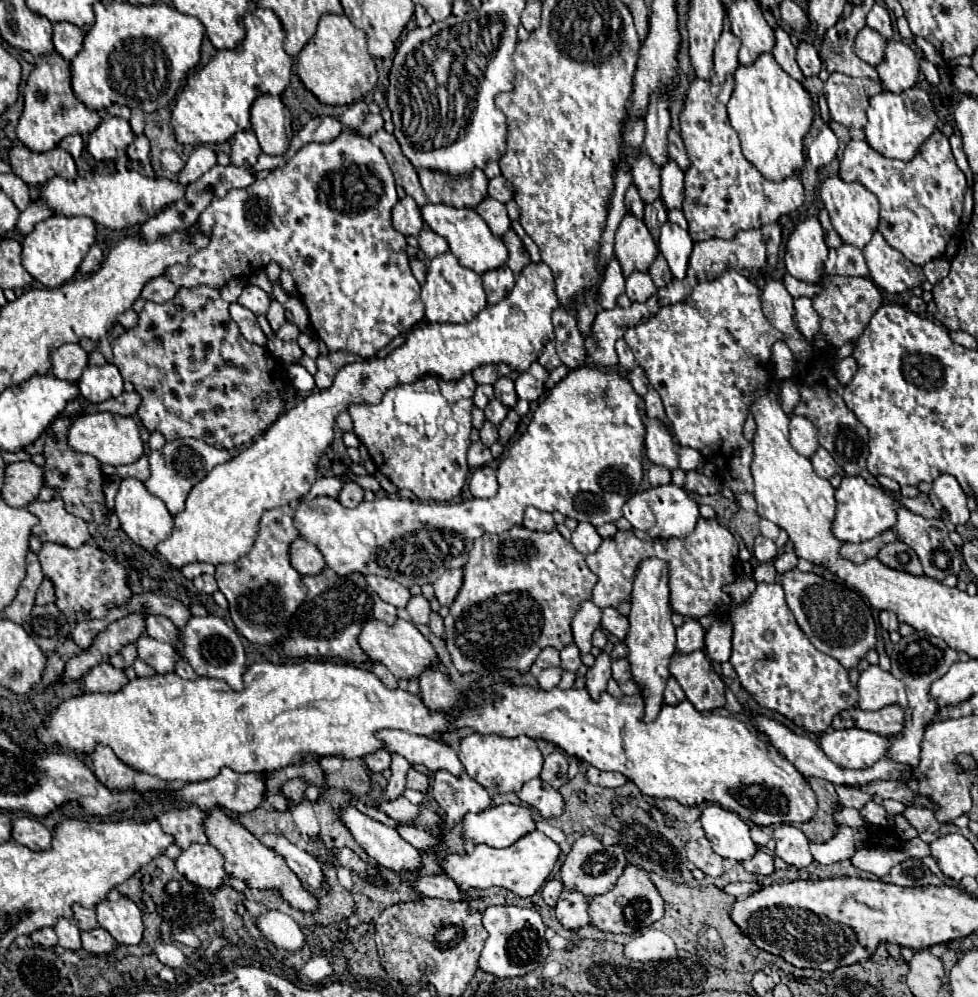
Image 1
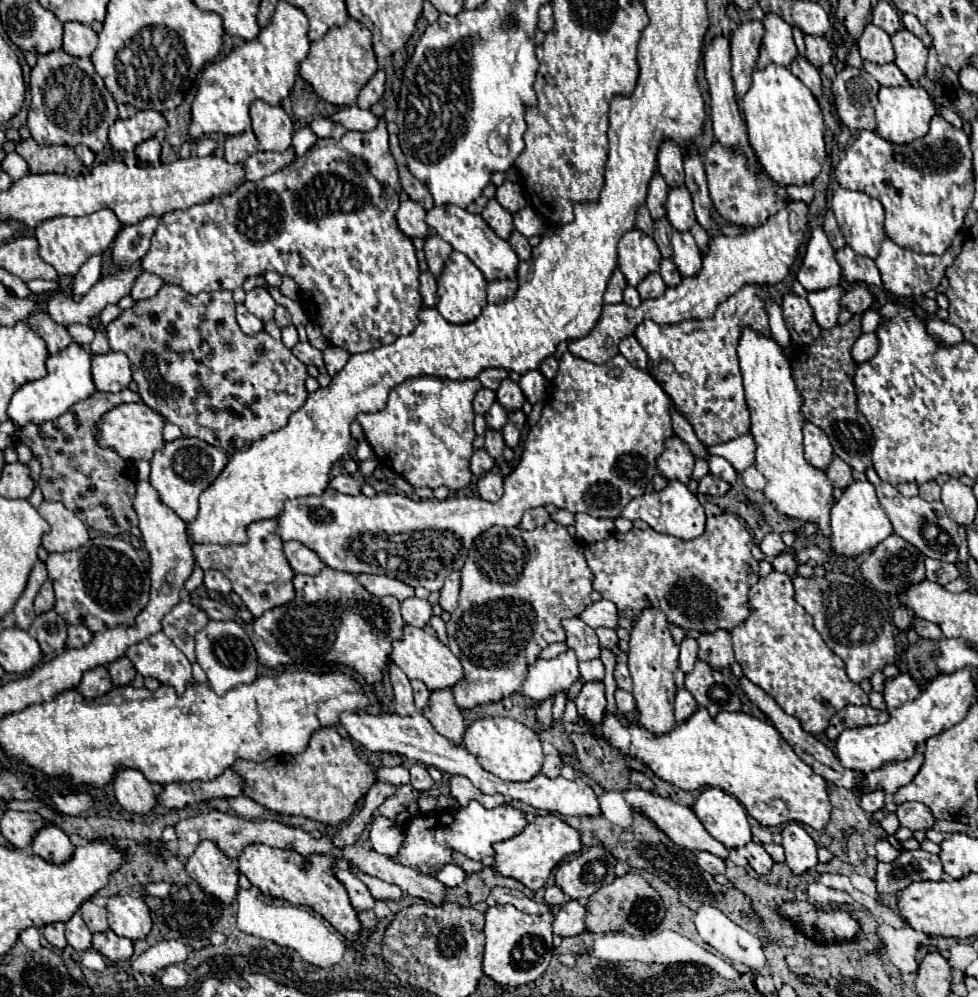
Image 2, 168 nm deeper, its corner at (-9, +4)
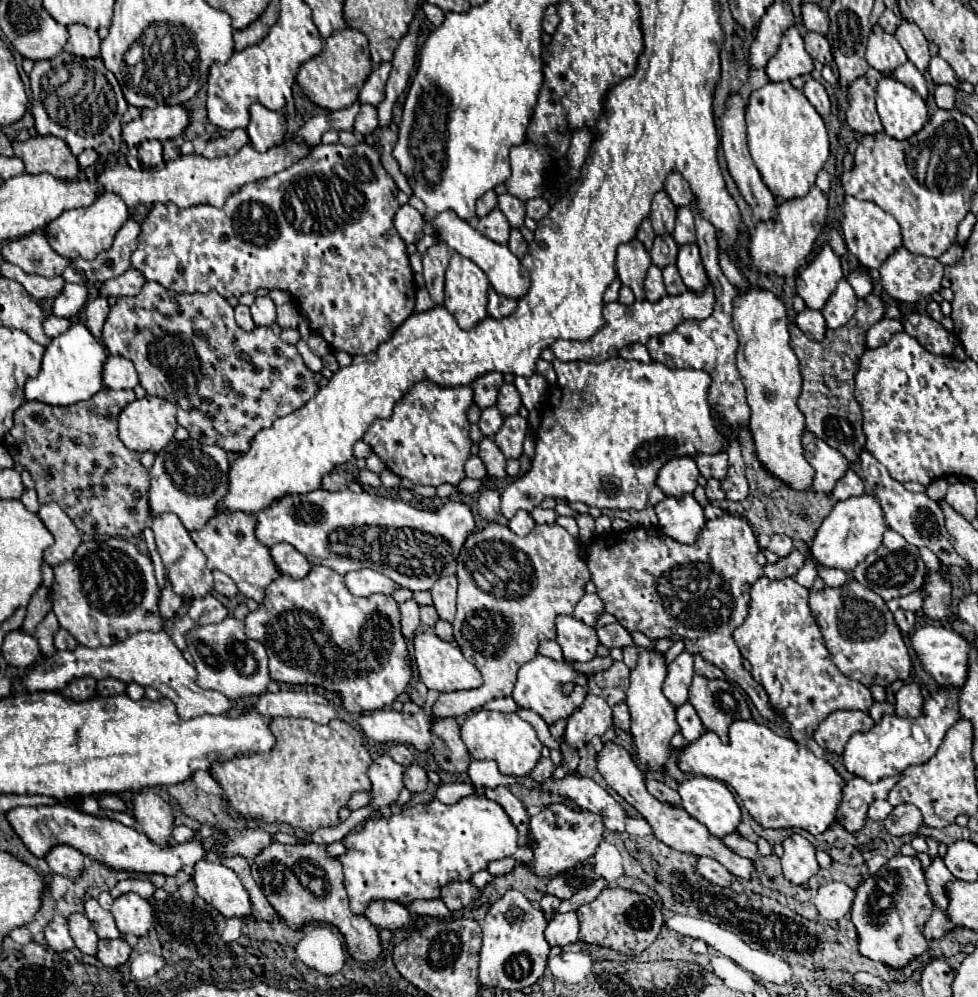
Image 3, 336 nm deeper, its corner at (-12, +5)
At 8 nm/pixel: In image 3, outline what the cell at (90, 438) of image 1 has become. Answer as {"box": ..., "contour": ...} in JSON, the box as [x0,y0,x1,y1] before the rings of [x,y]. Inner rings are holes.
{"box":[118,397,178,453],"contour":[[[144,397],[144,399],[136,399],[136,401],[128,403],[118,417],[118,437],[120,437],[120,441],[128,449],[138,451],[138,453],[144,453],[144,451],[158,453],[158,451],[162,451],[172,441],[176,427],[178,427],[176,405],[166,401],[166,399],[158,399],[158,397]]]}

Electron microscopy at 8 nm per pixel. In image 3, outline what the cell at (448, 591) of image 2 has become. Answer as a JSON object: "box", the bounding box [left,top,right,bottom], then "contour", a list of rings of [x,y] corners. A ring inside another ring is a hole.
{"box":[430,575,458,623],"contour":[[[454,575],[442,577],[442,581],[438,581],[438,585],[430,589],[440,619],[446,619],[450,623],[454,621],[454,613],[456,613],[456,591],[458,591],[458,581]]]}

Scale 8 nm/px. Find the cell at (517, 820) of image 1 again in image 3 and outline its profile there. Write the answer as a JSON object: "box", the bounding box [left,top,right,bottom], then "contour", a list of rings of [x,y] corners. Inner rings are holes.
{"box":[340,795,520,913],"contour":[[[468,795],[454,805],[444,805],[436,799],[430,803],[420,803],[414,807],[402,807],[400,813],[378,819],[368,819],[362,831],[350,833],[342,839],[346,845],[346,855],[340,857],[344,867],[344,885],[350,897],[350,907],[354,913],[364,913],[370,901],[390,899],[396,903],[408,903],[412,899],[438,899],[438,889],[448,881],[468,881],[472,873],[482,871],[494,859],[506,859],[514,855],[520,845],[520,833],[502,809],[502,805]]]}

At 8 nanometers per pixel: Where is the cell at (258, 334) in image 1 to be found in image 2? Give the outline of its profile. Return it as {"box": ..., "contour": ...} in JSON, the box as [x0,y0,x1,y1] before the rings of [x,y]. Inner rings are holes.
{"box":[237,304,263,336],"contour":[[[237,304],[237,324],[239,324],[241,330],[243,330],[245,334],[249,334],[249,336],[253,336],[253,334],[257,334],[259,330],[263,330],[263,322],[261,322],[257,316],[253,316],[243,304]]]}

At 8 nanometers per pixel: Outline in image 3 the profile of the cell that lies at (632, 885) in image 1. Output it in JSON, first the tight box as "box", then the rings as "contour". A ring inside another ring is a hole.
{"box":[576,887,664,955],"contour":[[[606,887],[592,903],[582,905],[576,913],[580,919],[580,941],[612,947],[626,955],[642,953],[648,945],[652,945],[652,941],[660,933],[660,927],[664,925],[664,915],[660,907],[648,895],[620,887]]]}

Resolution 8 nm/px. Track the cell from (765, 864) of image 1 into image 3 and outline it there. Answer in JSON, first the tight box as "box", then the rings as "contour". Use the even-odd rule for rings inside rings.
{"box":[722,833,760,861],"contour":[[[738,833],[726,835],[722,841],[724,841],[726,847],[730,847],[730,849],[732,849],[734,853],[738,853],[740,857],[746,857],[746,859],[750,859],[750,861],[756,861],[756,859],[760,857],[758,845],[752,843],[752,841],[748,841],[748,839],[744,839],[744,837],[740,837]]]}

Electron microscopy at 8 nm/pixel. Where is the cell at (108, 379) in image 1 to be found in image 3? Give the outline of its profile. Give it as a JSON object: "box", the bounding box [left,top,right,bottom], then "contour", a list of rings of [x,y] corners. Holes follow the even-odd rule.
{"box":[102,355,138,389],"contour":[[[108,355],[102,371],[102,381],[108,389],[134,389],[138,385],[134,363],[122,355]]]}

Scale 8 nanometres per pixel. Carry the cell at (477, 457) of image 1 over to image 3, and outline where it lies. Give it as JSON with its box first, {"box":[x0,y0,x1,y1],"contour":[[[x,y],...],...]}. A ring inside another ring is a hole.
{"box":[466,455,486,479],"contour":[[[472,455],[466,461],[466,477],[472,477],[472,479],[484,479],[486,477],[486,465],[478,455]]]}

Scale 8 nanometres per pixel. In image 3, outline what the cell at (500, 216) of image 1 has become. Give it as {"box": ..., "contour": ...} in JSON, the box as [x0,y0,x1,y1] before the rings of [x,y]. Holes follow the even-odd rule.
{"box":[476,207,510,243],"contour":[[[498,207],[492,209],[486,217],[478,219],[476,229],[478,229],[484,237],[488,237],[488,239],[492,239],[492,241],[496,241],[496,243],[508,243],[510,223],[508,223],[506,215],[504,215]]]}

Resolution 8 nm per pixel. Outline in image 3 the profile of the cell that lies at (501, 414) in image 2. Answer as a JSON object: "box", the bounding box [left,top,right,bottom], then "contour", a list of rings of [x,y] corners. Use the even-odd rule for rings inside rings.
{"box":[478,407,504,437],"contour":[[[496,407],[484,409],[482,417],[478,421],[478,425],[480,425],[480,429],[482,429],[482,433],[486,437],[494,437],[498,433],[498,429],[502,427],[502,423],[504,423],[504,417],[502,417],[502,413]]]}

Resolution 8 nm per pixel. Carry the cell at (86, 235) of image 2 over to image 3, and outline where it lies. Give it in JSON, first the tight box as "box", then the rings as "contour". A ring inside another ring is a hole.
{"box":[44,193,128,261],"contour":[[[102,193],[98,197],[98,201],[94,201],[94,205],[90,205],[86,209],[64,211],[58,219],[50,221],[44,231],[46,231],[50,247],[58,255],[62,255],[62,257],[66,257],[70,261],[78,259],[78,257],[82,257],[86,261],[92,261],[98,253],[112,247],[114,235],[118,233],[118,229],[124,225],[126,219],[128,219],[126,203],[114,193]]]}

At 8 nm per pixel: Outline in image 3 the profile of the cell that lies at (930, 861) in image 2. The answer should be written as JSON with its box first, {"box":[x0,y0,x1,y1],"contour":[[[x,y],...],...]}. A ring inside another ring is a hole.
{"box":[852,855,934,967],"contour":[[[906,855],[892,857],[878,873],[870,875],[856,891],[856,899],[852,905],[852,921],[858,929],[860,953],[872,961],[882,961],[890,967],[908,965],[914,957],[922,955],[928,949],[928,943],[926,943],[924,935],[920,933],[920,927],[926,923],[926,919],[930,917],[932,911],[934,911],[934,903],[928,895],[926,875],[924,875],[920,859],[918,857],[906,857]]]}

